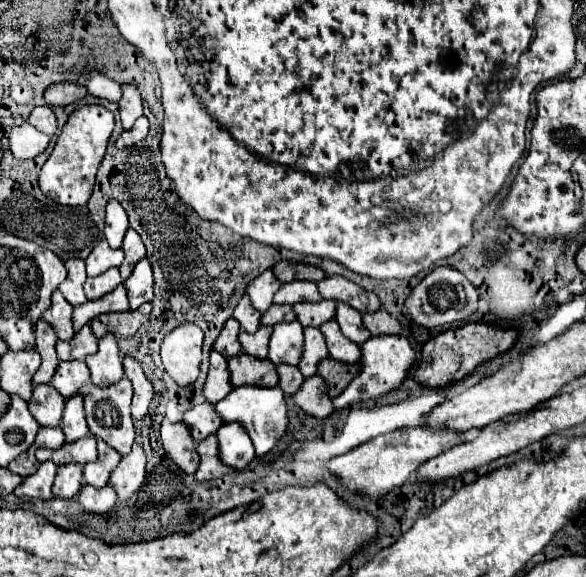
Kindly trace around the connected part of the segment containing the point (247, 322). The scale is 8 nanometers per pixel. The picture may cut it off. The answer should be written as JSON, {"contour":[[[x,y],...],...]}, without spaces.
{"contour":[[[244,294],[242,300],[238,302],[238,306],[234,308],[234,318],[240,322],[240,326],[246,330],[246,332],[256,332],[258,326],[260,326],[260,312],[256,312],[252,306],[250,306],[250,300],[248,296]]]}

